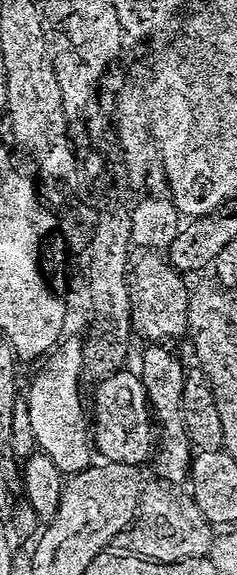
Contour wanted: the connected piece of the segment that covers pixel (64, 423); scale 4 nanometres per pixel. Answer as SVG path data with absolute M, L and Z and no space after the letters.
M78 337L61 340L43 360L44 365L35 375L24 401L30 415L36 447L50 456L60 473L68 477L81 473L92 463L90 425L80 397L80 381L82 382L84 368L82 345L83 340Z

